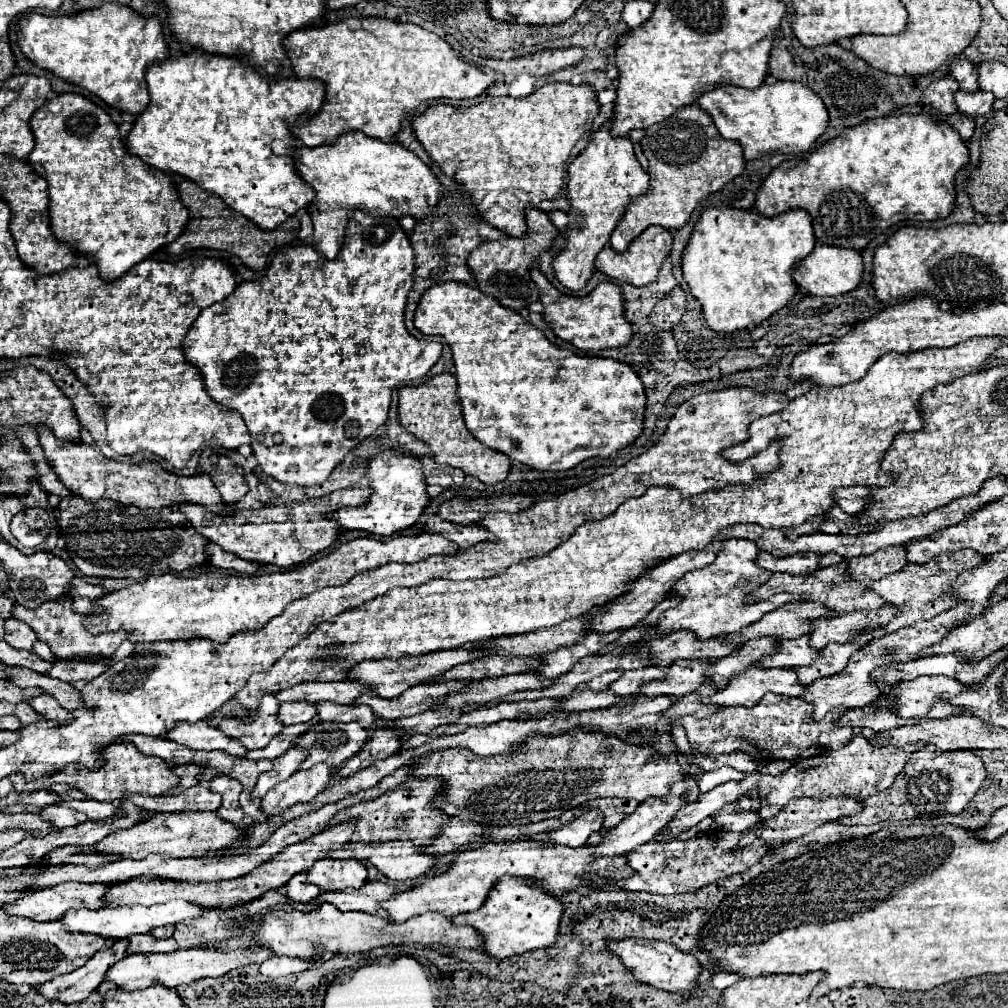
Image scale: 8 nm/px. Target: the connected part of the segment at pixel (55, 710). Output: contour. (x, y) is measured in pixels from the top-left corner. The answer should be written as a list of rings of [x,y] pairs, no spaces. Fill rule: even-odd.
[[[41,694],[41,696],[37,696],[37,698],[31,698],[29,704],[31,704],[31,708],[33,708],[37,714],[41,714],[41,716],[47,718],[47,720],[57,720],[59,724],[67,724],[69,720],[73,720],[73,714],[71,714],[69,710],[61,708],[61,706],[57,704],[57,700],[55,700],[53,696],[49,696],[49,694]]]

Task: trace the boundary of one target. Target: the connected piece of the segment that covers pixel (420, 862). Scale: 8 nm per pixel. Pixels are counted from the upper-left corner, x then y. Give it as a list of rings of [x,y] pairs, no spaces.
[[[413,842],[347,844],[341,850],[351,850],[351,858],[369,860],[389,880],[413,880],[435,868],[435,858],[417,852]]]

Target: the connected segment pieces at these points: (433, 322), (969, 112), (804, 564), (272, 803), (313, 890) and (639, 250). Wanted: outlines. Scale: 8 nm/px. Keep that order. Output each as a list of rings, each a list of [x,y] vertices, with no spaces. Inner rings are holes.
[[[445,282],[425,290],[417,304],[413,324],[423,334],[439,334],[447,340],[455,362],[457,396],[469,432],[511,460],[539,472],[569,470],[587,458],[611,456],[631,444],[643,430],[645,394],[633,368],[613,358],[577,356],[571,350],[553,346],[521,314],[501,306],[493,296],[485,296],[477,288],[461,282]]]
[[[959,90],[955,96],[957,110],[963,112],[965,116],[973,116],[973,118],[989,116],[993,112],[993,102],[995,102],[995,96],[991,92],[983,92],[983,90],[977,90],[977,92]]]
[[[769,552],[757,554],[757,564],[767,568],[769,572],[787,572],[787,574],[811,574],[817,568],[819,556],[813,554],[797,554],[797,556],[769,556]]]
[[[315,764],[309,770],[299,770],[291,774],[287,780],[273,786],[263,798],[263,812],[267,816],[275,816],[285,812],[289,806],[297,802],[309,802],[319,792],[323,792],[331,780],[333,770],[327,764]]]
[[[299,872],[281,888],[281,892],[285,896],[289,896],[289,900],[293,900],[297,904],[307,904],[307,902],[311,902],[313,898],[317,898],[321,894],[321,888],[315,886],[315,884],[309,884],[307,874]]]
[[[649,226],[645,232],[641,232],[625,252],[615,252],[611,246],[605,246],[597,258],[595,258],[595,268],[619,282],[627,282],[633,286],[647,286],[651,282],[655,282],[659,270],[661,270],[661,262],[669,256],[671,252],[671,244],[673,244],[673,236],[669,230],[661,228],[661,226]]]

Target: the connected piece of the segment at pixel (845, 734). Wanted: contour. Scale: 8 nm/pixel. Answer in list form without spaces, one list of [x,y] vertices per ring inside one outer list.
[[[765,694],[757,708],[725,708],[715,712],[709,718],[681,718],[687,740],[691,744],[693,756],[719,756],[741,750],[749,754],[753,760],[791,760],[805,752],[813,744],[821,744],[823,750],[837,750],[849,738],[853,738],[853,728],[839,728],[837,718],[845,710],[837,710],[837,714],[827,714],[823,720],[813,720],[809,716],[809,704],[801,698],[781,696],[781,694]]]

